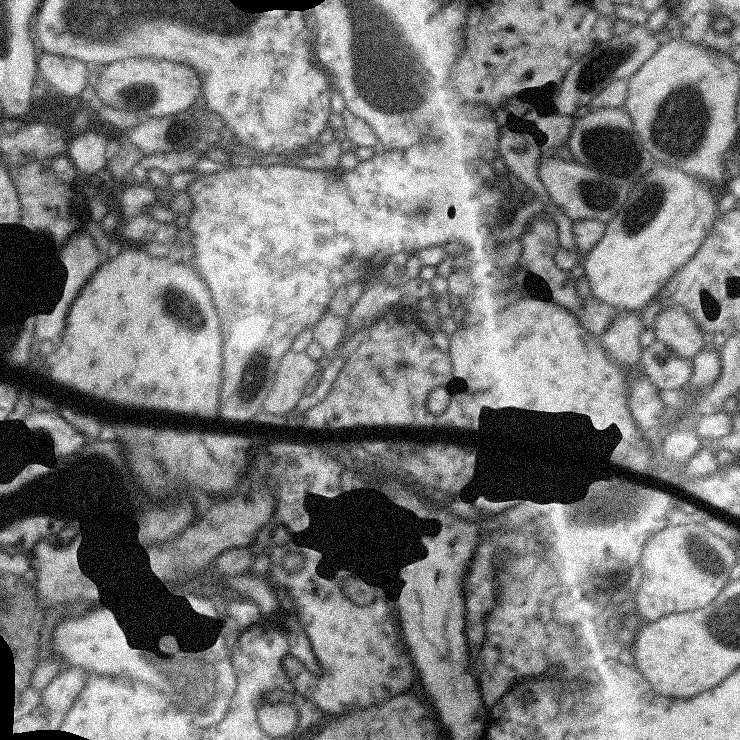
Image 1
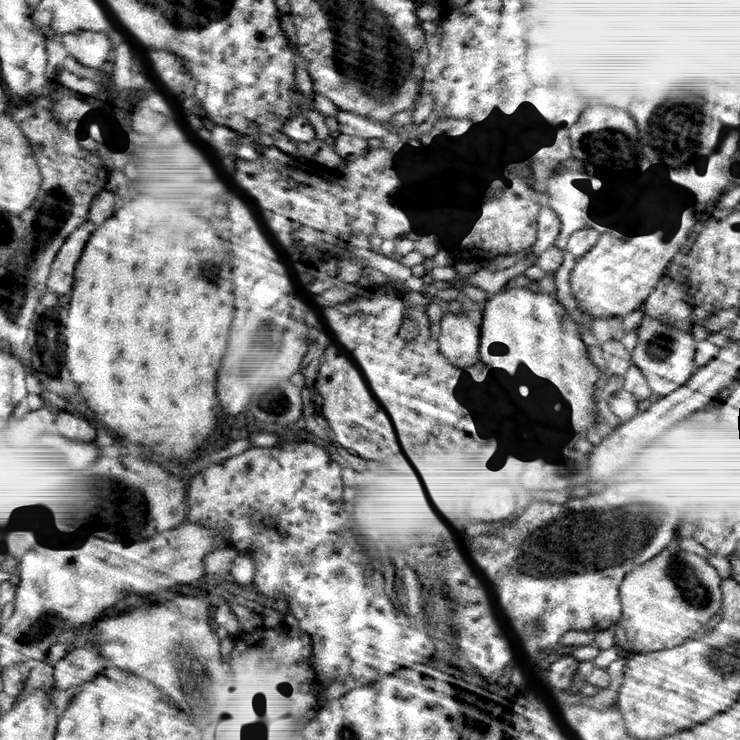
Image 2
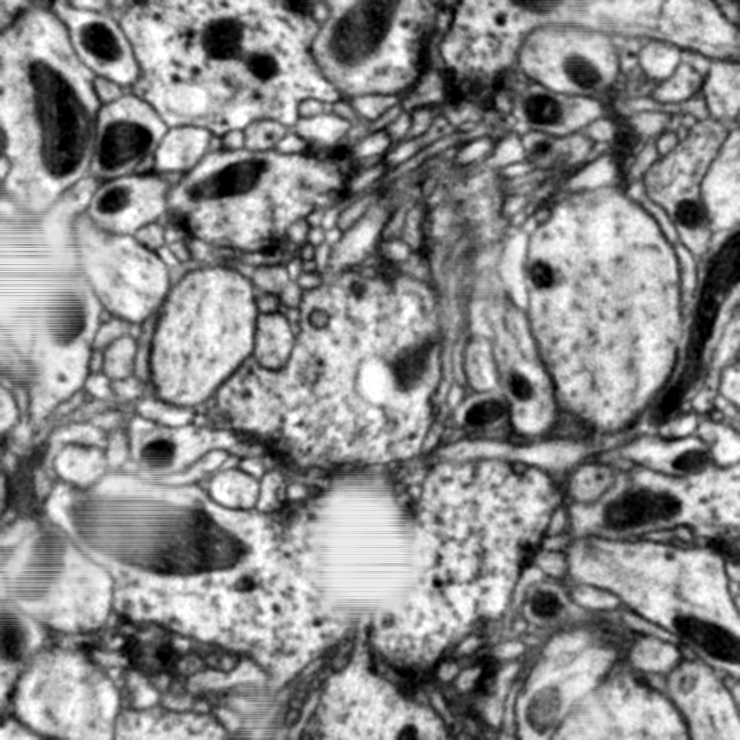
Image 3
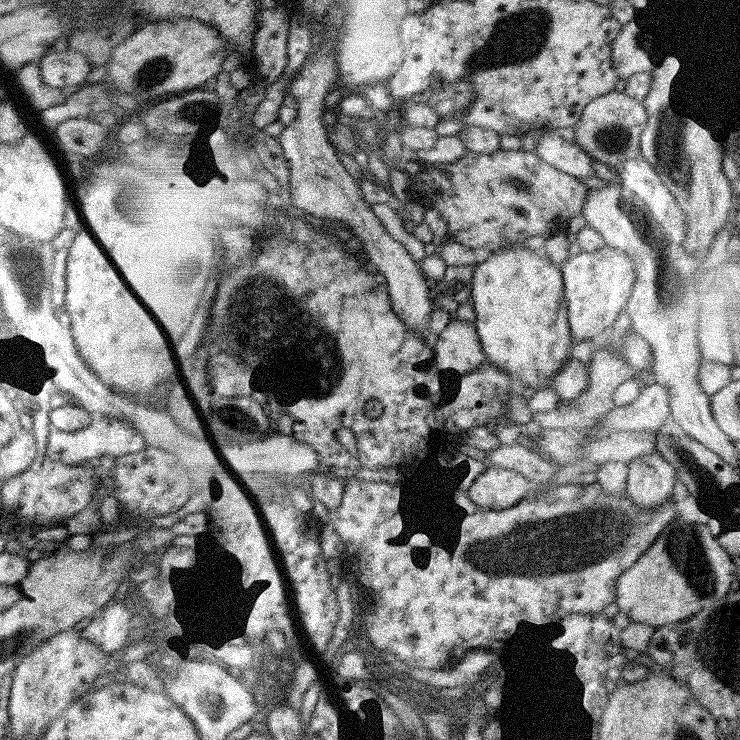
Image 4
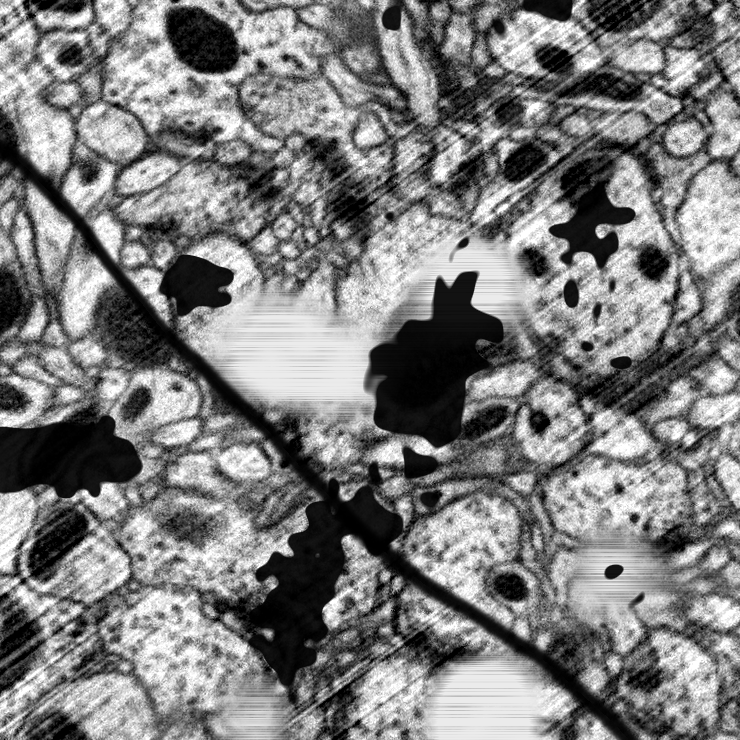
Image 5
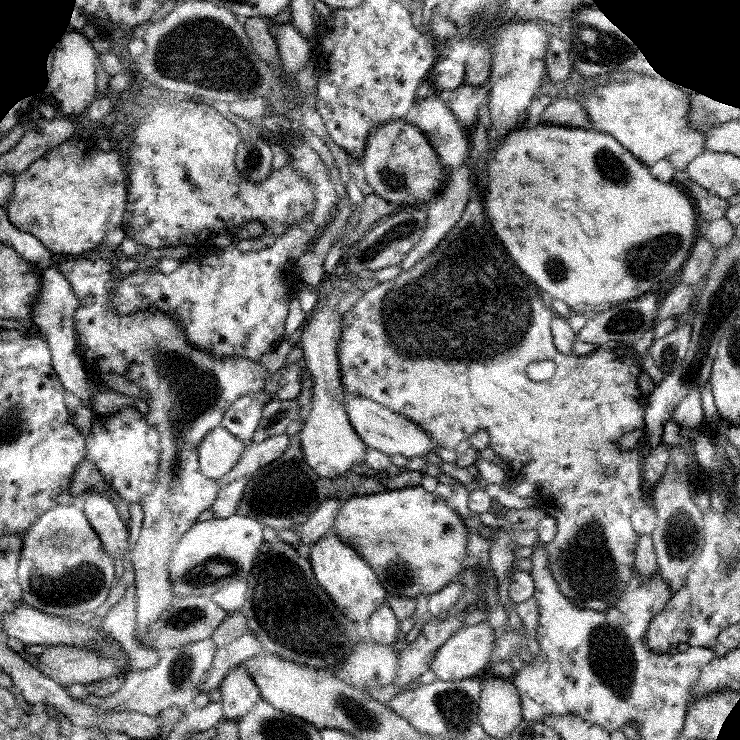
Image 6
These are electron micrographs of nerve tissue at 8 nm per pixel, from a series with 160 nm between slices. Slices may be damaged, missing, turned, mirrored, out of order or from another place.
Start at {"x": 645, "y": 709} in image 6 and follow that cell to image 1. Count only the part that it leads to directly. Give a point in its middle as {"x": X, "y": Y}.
{"x": 532, "y": 23}

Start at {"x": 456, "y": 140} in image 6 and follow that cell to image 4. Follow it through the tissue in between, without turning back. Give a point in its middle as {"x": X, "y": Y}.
{"x": 112, "y": 438}

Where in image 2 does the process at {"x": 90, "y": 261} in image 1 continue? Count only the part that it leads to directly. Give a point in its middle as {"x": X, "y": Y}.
{"x": 62, "y": 277}

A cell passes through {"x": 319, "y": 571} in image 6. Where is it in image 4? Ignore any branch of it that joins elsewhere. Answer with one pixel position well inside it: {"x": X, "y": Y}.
{"x": 599, "y": 284}

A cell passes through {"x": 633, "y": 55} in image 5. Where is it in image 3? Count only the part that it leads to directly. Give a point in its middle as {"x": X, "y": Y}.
{"x": 658, "y": 60}

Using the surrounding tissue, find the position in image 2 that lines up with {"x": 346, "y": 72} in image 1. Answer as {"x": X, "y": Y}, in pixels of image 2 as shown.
{"x": 330, "y": 66}

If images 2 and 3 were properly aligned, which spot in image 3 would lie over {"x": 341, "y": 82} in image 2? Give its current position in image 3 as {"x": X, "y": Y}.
{"x": 384, "y": 73}

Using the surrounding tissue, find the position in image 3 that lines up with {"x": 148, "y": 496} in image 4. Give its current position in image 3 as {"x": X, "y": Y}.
{"x": 603, "y": 502}

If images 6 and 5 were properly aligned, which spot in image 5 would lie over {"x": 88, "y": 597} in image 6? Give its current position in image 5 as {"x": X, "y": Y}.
{"x": 53, "y": 518}

